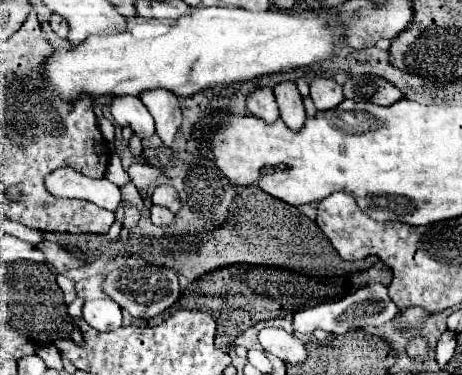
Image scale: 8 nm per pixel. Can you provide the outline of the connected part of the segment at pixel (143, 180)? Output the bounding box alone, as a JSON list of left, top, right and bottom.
[127,162,163,208]

